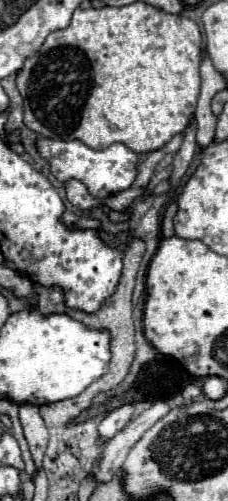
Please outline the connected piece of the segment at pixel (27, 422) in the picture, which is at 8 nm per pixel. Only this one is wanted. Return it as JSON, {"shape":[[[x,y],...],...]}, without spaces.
{"shape":[[[23,404],[19,406],[19,418],[21,418],[21,426],[29,442],[31,454],[33,454],[33,460],[37,466],[41,466],[41,460],[47,448],[47,440],[49,440],[49,432],[43,424],[43,418],[39,416],[39,408],[31,404]]]}

